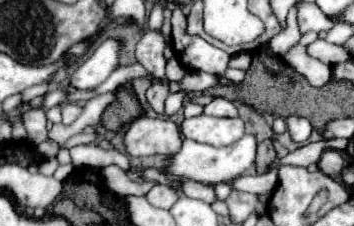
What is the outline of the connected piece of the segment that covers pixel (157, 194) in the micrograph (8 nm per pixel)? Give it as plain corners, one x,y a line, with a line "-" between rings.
155,184
155,186
147,192
147,200
149,200
153,206
165,208
165,210
169,210
169,208
177,202
177,198
179,198
179,194
177,194
173,188
163,186
163,184

